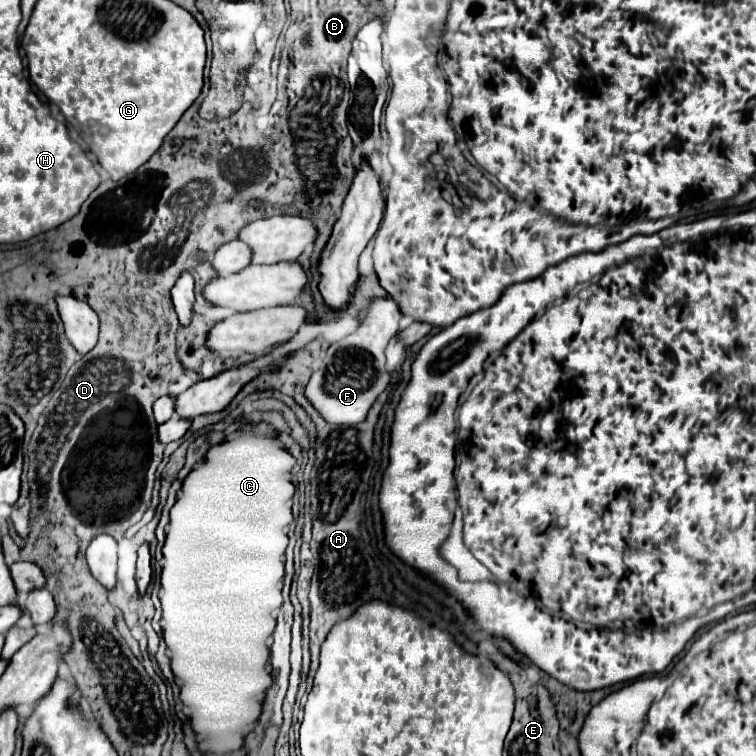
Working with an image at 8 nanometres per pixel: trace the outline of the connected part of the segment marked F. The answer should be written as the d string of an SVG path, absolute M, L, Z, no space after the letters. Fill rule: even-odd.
M377 298L369 306L361 328L327 350L323 364L311 374L305 390L305 396L327 422L353 426L367 418L369 408L391 380L389 372L385 370L385 348L389 340L399 334L399 320L401 310L391 298Z

